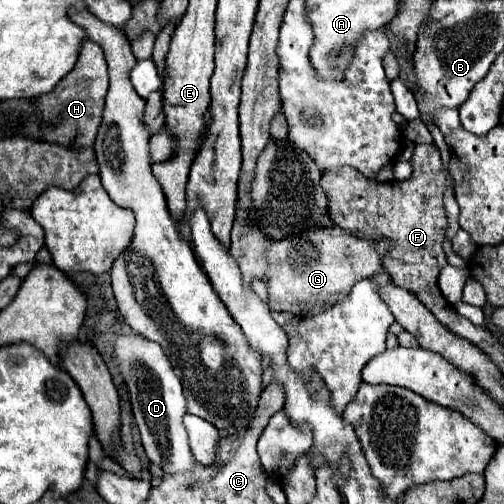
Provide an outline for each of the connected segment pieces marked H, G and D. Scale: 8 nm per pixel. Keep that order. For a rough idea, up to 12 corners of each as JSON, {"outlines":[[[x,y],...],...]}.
{"outlines":[[[82,44],[70,74],[36,100],[40,140],[92,146],[108,68]],[[338,226],[268,252],[270,310],[316,316],[382,270],[392,242]],[[118,336],[148,460],[192,470],[186,396],[162,348]]]}

